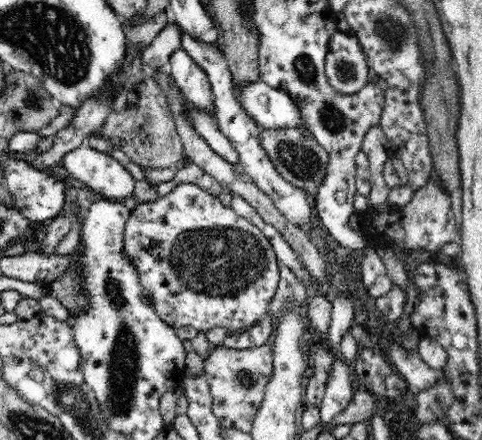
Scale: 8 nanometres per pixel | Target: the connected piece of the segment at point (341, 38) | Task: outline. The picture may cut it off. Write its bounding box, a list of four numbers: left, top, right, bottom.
[325,30,372,94]

